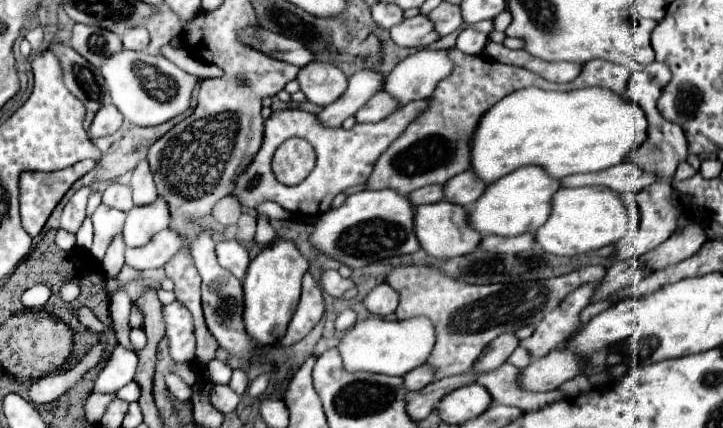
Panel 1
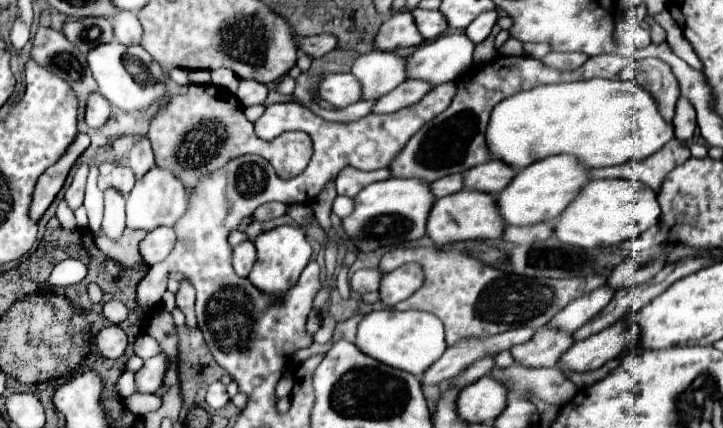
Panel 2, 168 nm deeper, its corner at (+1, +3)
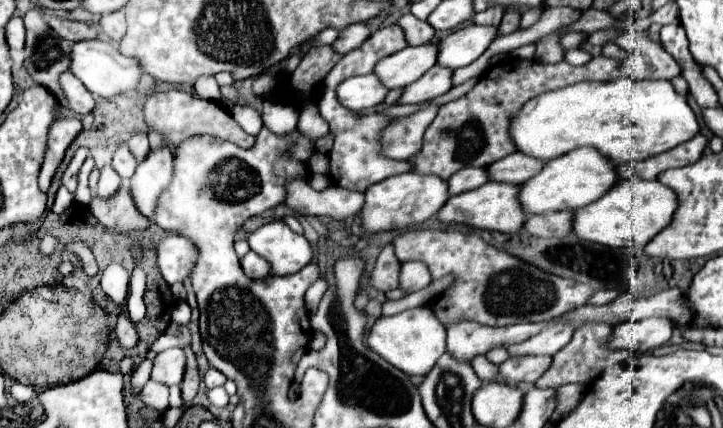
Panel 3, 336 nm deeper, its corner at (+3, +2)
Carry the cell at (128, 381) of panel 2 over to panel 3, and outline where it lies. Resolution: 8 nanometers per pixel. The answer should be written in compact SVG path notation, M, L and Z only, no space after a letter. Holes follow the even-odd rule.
M147 358L131 372L131 390L133 390L133 394L139 394L141 388L147 384L149 374L151 374L151 366L153 366L153 362Z

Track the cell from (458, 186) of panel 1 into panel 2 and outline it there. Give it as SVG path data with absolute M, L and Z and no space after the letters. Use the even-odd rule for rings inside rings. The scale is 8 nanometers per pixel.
M499 159L481 163L479 167L473 167L463 173L465 189L487 191L491 195L497 195L499 191L503 191L503 187L507 187L507 183L511 183L515 171L517 171L515 167L507 167L507 163Z

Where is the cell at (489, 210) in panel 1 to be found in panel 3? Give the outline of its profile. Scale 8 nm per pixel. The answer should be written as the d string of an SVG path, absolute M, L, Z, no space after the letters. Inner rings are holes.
M583 146L569 154L545 162L543 170L537 176L521 184L519 204L527 216L559 212L559 210L577 210L601 198L615 182L617 182L617 174L613 164L605 160L605 156L601 156L595 148Z

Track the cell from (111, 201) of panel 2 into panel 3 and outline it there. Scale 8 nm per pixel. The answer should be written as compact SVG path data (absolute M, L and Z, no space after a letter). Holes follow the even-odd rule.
M105 166L101 170L101 178L99 178L99 188L97 188L97 196L103 200L113 198L119 190L121 190L123 180L117 176L117 172L113 172L111 166Z

